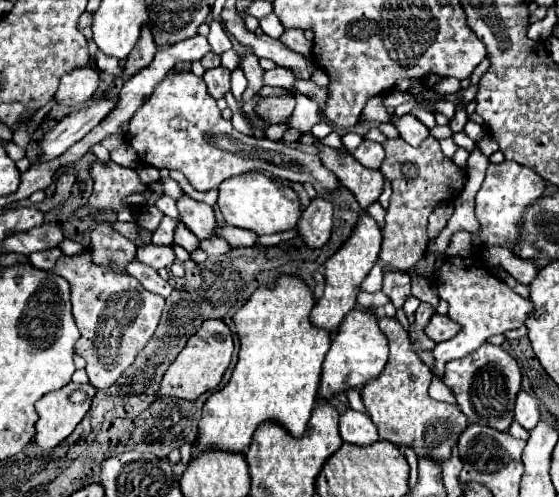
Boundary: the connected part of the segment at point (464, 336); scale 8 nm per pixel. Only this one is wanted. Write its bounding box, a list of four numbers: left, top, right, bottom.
[434,255,532,375]

